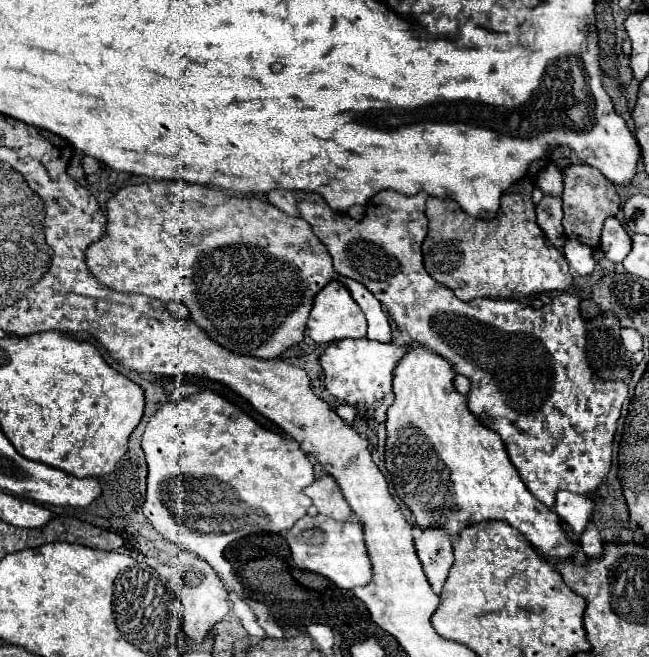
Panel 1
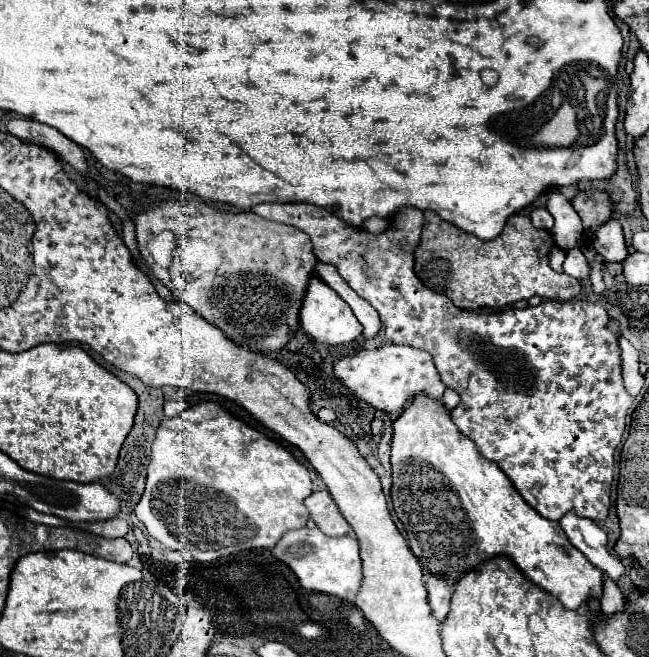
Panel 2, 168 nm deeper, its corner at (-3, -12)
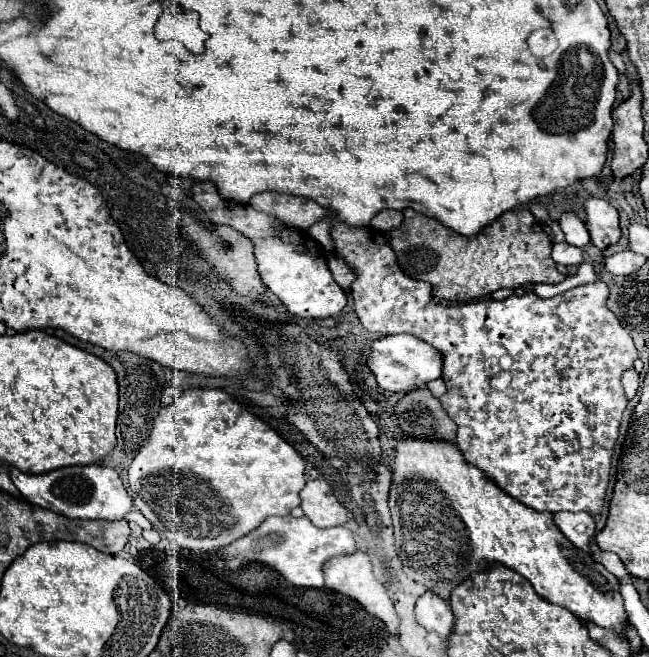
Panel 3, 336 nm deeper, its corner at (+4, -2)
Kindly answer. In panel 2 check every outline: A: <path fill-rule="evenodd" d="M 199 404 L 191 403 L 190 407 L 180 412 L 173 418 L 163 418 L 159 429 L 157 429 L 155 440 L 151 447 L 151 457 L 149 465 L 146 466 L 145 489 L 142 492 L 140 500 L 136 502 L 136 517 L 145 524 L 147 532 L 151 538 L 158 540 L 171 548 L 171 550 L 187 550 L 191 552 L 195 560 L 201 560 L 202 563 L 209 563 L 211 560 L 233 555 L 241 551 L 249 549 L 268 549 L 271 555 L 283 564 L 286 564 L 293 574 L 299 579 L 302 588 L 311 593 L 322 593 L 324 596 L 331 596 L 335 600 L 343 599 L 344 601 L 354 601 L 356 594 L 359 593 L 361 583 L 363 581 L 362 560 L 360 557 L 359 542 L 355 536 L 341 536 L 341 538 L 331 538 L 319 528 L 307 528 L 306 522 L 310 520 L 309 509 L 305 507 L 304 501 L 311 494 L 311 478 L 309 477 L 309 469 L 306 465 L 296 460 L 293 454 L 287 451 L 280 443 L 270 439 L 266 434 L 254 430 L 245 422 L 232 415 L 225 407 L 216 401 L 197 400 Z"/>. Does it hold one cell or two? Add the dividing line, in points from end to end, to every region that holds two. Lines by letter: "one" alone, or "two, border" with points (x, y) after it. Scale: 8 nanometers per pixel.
A: two, border (305, 527), (288, 530), (272, 546), (271, 550)

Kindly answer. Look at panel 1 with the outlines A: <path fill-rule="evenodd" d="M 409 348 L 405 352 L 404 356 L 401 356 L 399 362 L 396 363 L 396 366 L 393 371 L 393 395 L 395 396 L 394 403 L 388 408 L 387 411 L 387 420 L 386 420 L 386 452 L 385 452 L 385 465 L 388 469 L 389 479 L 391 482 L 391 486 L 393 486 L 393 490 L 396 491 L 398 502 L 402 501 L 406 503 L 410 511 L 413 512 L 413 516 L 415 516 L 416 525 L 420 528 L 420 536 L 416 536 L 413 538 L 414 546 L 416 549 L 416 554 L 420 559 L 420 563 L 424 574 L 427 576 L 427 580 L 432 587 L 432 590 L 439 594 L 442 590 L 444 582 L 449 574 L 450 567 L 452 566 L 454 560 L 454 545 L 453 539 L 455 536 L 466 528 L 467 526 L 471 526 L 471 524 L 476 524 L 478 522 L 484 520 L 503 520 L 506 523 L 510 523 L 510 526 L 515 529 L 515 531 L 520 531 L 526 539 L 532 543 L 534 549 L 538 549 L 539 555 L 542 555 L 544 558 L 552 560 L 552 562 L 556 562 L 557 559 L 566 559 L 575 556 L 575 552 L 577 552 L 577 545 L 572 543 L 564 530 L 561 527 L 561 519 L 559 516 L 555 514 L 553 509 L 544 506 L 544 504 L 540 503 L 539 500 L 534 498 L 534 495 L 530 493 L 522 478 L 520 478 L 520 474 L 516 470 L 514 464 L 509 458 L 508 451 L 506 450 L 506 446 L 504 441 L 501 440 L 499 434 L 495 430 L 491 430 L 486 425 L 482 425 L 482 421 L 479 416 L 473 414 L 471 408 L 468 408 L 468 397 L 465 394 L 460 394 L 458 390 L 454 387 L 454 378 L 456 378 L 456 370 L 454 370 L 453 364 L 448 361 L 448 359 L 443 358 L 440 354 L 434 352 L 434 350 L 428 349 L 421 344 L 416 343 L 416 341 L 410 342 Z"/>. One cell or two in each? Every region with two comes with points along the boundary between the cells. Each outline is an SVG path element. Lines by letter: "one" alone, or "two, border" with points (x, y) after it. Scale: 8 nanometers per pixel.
A: two, border (420, 529), (431, 524), (437, 524), (453, 538)

